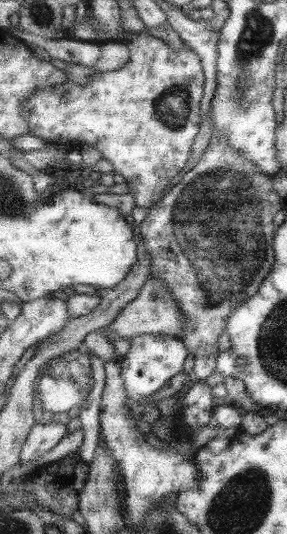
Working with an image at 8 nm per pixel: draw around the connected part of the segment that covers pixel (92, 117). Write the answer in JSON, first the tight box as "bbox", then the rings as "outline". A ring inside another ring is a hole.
{"bbox":[24,34,207,210],"outline":[[[142,34],[139,36],[134,36],[128,41],[130,50],[132,51],[132,60],[120,70],[113,70],[112,72],[96,72],[94,76],[90,77],[87,84],[82,86],[78,82],[72,82],[68,78],[68,82],[60,84],[58,88],[44,88],[44,90],[38,90],[34,96],[30,96],[24,105],[24,113],[26,117],[30,119],[31,133],[40,138],[50,141],[50,142],[62,142],[66,143],[69,148],[74,146],[75,148],[81,148],[83,145],[90,145],[98,148],[98,150],[103,152],[103,158],[110,161],[115,167],[115,172],[122,174],[124,176],[130,193],[132,193],[134,199],[136,200],[136,206],[144,208],[144,210],[154,209],[160,202],[162,192],[166,188],[170,188],[172,180],[182,172],[182,170],[188,169],[188,162],[194,154],[194,146],[196,138],[199,136],[202,128],[202,100],[204,100],[204,86],[207,84],[207,73],[200,58],[200,54],[196,50],[192,50],[190,46],[186,46],[184,50],[176,50],[172,48],[168,42],[164,42],[162,38],[156,38],[149,36],[147,34]]]}

